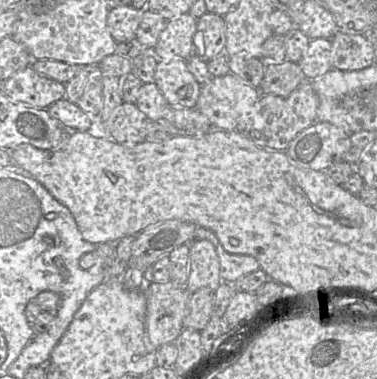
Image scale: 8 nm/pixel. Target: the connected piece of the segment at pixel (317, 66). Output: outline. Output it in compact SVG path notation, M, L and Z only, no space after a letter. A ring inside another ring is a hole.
M312 39L298 62L305 79L318 78L332 68L332 43L331 39Z

